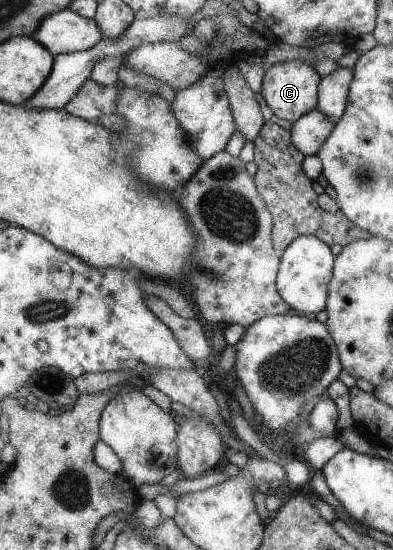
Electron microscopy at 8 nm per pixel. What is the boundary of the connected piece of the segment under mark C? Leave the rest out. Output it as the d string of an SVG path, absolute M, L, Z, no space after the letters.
M285 60L268 66L261 79L260 94L272 113L280 119L296 122L317 106L317 86L321 81L312 64L302 60Z

